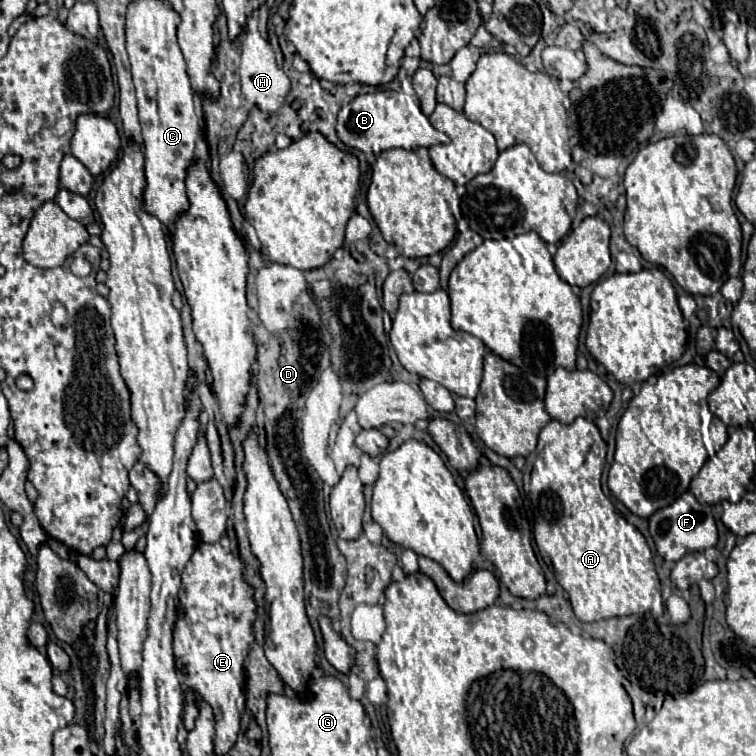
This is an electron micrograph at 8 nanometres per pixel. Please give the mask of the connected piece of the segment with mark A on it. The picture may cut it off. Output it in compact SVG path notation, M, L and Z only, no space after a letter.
M576 418L572 424L552 420L542 428L538 436L538 446L532 454L526 456L526 466L522 472L524 492L532 502L534 540L538 552L554 572L560 586L568 592L574 614L580 622L596 622L614 616L646 612L652 616L662 616L664 600L660 596L660 580L652 562L648 542L636 526L620 516L616 506L604 496L600 488L606 453L606 442L592 420Z

